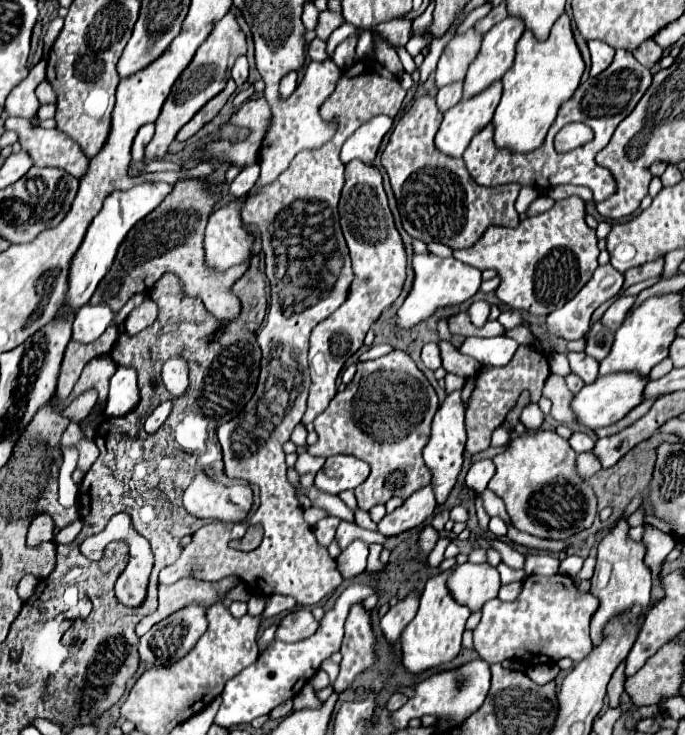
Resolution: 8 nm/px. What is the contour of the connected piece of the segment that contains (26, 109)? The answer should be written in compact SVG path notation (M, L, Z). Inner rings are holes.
M37 63L35 67L29 69L29 75L13 87L13 91L9 93L7 101L5 101L5 111L11 115L11 117L25 117L25 119L31 119L37 109L39 109L39 101L37 101L37 95L35 95L35 89L37 85L45 81L45 63Z

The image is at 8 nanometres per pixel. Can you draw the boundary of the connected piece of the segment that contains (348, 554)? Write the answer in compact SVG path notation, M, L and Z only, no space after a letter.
M361 539L351 541L341 555L335 559L339 573L343 575L343 579L355 579L361 573L365 573L365 561L367 561L367 553L369 553L369 545Z

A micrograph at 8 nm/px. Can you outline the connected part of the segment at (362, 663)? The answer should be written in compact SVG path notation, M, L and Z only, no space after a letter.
M353 605L349 617L347 617L347 631L345 631L345 639L343 639L343 661L341 661L341 673L337 677L337 681L333 683L333 689L337 693L341 693L345 687L349 687L353 683L353 679L365 671L367 667L371 667L375 663L375 653L373 653L373 645L375 645L375 637L373 637L373 629L371 629L371 613L365 611L359 605Z

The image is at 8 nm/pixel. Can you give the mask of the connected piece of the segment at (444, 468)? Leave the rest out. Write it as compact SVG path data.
M459 391L447 395L445 403L439 407L435 419L433 419L433 427L431 427L431 439L427 443L427 447L423 449L423 459L425 465L429 467L433 479L431 485L435 489L435 499L437 505L443 505L451 493L451 489L457 483L457 477L461 473L463 467L463 453L465 453L465 409L461 405L461 397Z

